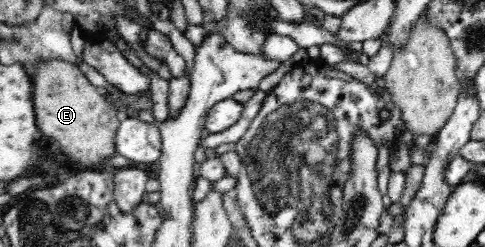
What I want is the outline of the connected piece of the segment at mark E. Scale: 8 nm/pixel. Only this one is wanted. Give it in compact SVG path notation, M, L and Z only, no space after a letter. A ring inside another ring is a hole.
M38 59L33 64L32 84L34 84L34 112L38 128L58 142L60 152L70 157L70 160L88 167L88 171L108 170L107 165L101 164L105 159L116 153L114 135L122 120L114 105L110 104L105 97L105 92L90 83L90 80L82 73L75 61L60 59Z

